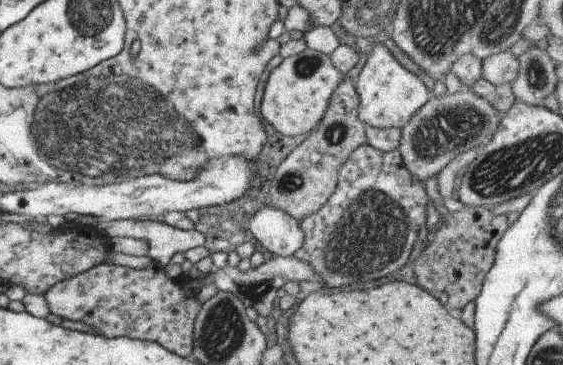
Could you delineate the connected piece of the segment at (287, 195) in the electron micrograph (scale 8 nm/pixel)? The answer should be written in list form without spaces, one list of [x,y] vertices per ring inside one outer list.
[[[343,77],[330,97],[317,127],[277,165],[266,197],[266,204],[286,211],[297,222],[323,207],[335,189],[339,167],[357,147],[366,144],[364,125],[357,119],[359,105],[353,79]]]

